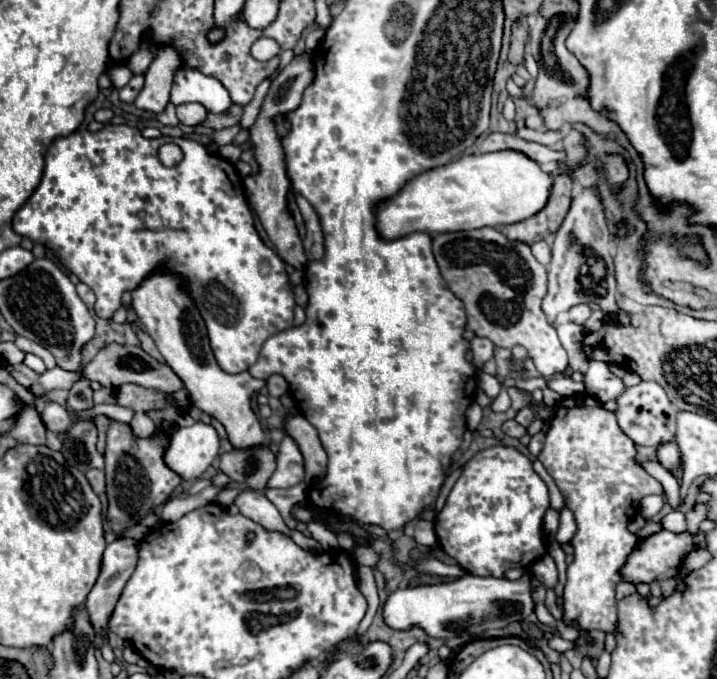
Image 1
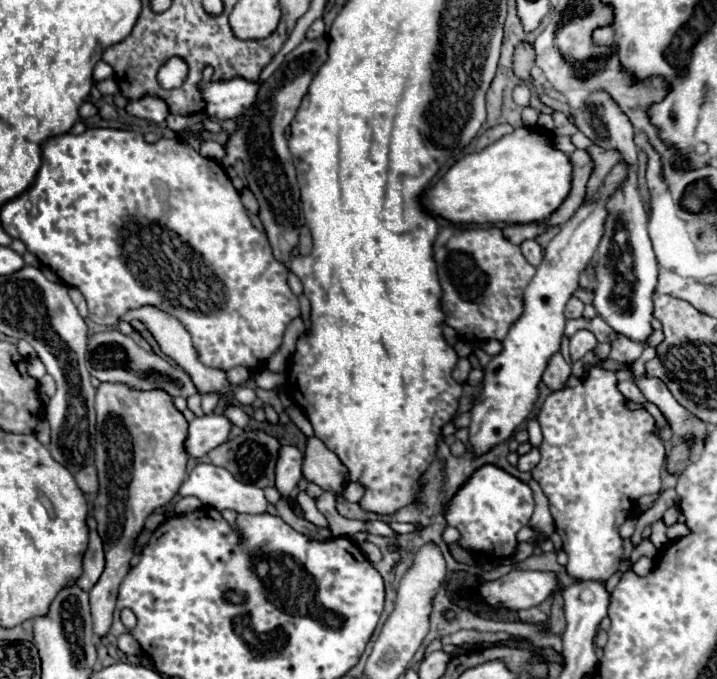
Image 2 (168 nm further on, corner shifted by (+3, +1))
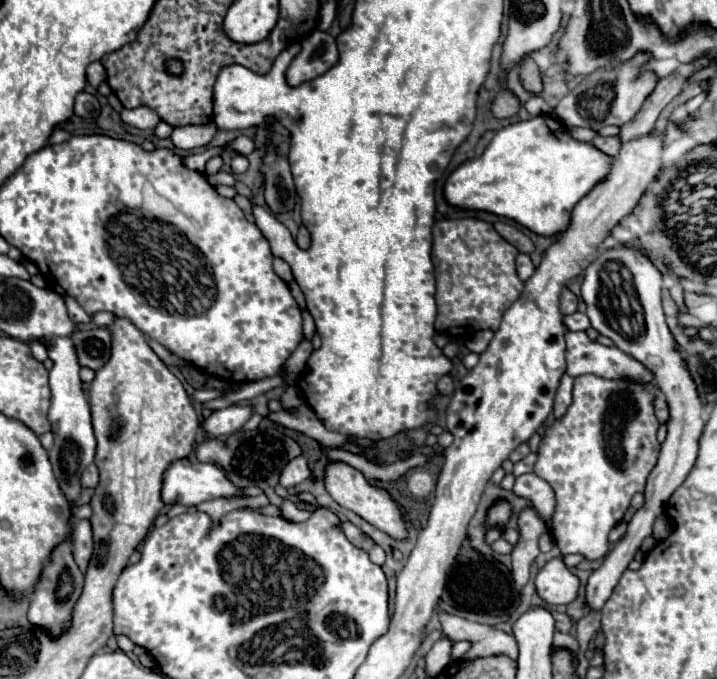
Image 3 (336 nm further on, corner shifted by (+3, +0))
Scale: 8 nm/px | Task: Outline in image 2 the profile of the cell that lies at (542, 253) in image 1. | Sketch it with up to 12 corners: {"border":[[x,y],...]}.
{"border":[[534,240],[520,244],[524,258],[532,266],[540,266],[542,248]]}

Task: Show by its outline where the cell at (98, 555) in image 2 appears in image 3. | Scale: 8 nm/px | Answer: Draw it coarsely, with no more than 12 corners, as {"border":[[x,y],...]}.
{"border":[[76,521],[74,557],[82,573],[92,557],[90,521]]}

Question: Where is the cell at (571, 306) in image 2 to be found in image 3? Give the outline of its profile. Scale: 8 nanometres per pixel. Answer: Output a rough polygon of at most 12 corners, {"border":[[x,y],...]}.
{"border":[[570,289],[560,295],[562,315],[578,311],[578,299]]}

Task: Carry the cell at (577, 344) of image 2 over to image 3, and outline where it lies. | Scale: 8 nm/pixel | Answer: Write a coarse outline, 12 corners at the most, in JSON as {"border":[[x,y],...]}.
{"border":[[566,333],[566,373],[652,385],[628,353]]}

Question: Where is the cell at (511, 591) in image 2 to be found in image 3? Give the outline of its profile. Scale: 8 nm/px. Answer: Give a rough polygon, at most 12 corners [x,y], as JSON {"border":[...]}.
{"border":[[550,559],[536,575],[536,593],[548,605],[566,605],[578,577]]}

